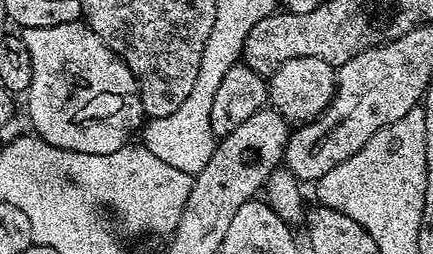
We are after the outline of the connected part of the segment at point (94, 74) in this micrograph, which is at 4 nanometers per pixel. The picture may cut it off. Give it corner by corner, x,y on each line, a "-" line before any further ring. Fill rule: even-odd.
84,22
64,24
63,26
43,26
43,30
26,28
20,33
20,37
25,44
25,49
31,62
31,82
29,83
27,99
29,99
29,120
33,123
32,131
40,136
41,139
46,140
51,146
62,148
63,150
75,150
79,154
111,154
115,150
126,147
130,143
129,135
137,127
137,131
142,127
143,113
141,110
141,95
137,89
137,83
131,74
131,70
125,63

